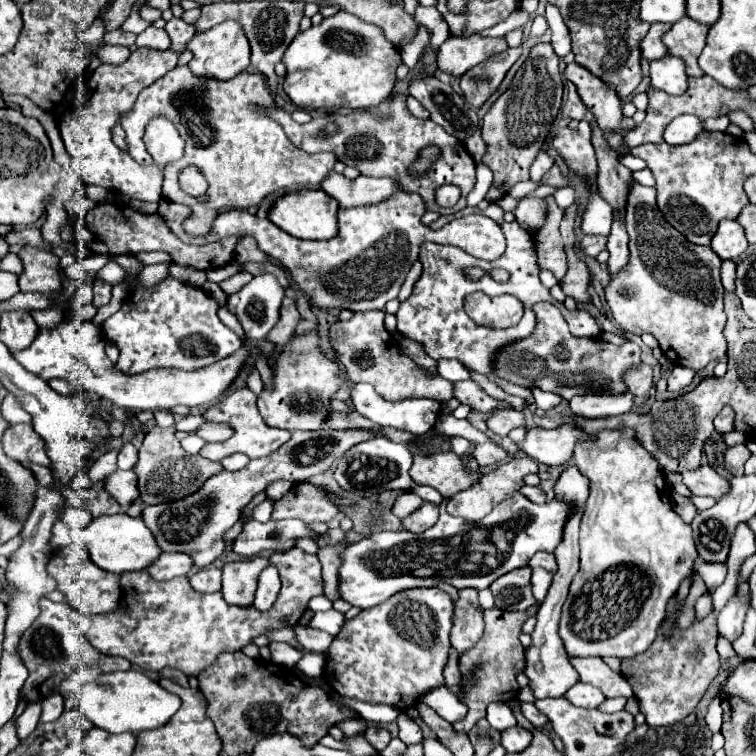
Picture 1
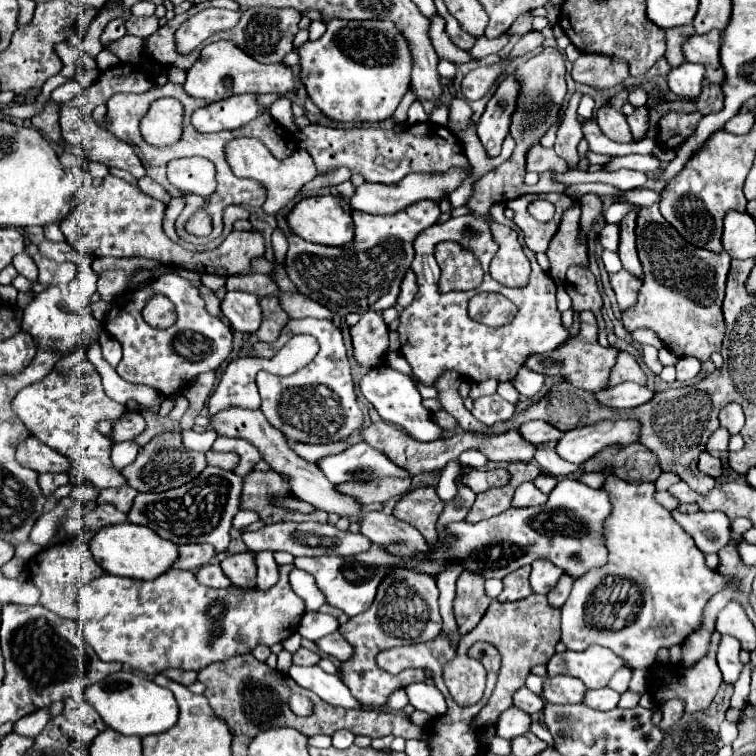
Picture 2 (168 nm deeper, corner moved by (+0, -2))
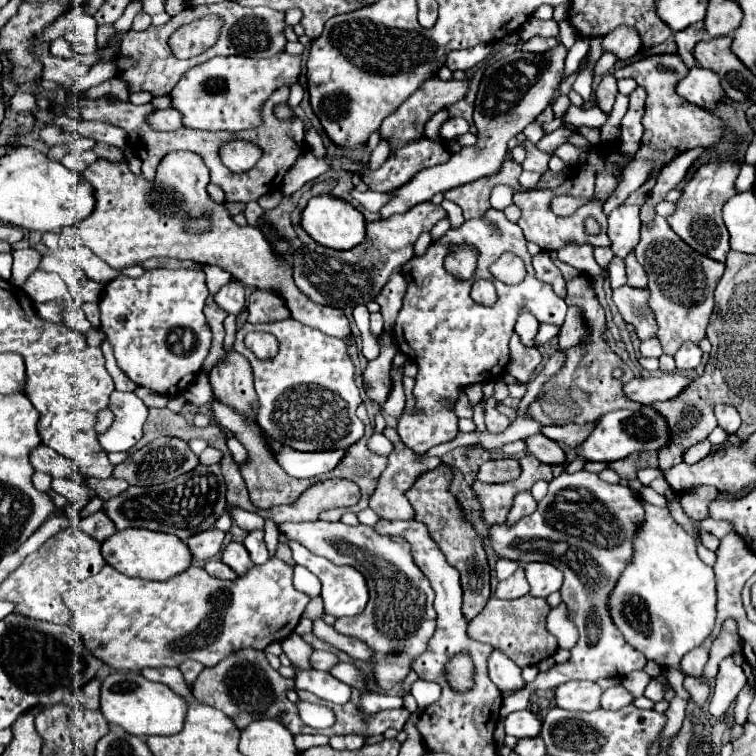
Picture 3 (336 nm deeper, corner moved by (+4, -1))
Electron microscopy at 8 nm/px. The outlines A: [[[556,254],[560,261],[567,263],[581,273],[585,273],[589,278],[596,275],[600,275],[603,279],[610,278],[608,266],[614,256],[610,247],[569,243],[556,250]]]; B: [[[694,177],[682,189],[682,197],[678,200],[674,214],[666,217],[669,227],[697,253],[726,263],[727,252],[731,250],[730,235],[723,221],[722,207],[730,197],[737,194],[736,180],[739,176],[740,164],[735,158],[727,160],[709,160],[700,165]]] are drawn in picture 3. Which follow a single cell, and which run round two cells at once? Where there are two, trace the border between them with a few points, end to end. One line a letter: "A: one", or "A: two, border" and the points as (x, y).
A: two, border (594, 247), (594, 260), (600, 266), (607, 268)
B: one

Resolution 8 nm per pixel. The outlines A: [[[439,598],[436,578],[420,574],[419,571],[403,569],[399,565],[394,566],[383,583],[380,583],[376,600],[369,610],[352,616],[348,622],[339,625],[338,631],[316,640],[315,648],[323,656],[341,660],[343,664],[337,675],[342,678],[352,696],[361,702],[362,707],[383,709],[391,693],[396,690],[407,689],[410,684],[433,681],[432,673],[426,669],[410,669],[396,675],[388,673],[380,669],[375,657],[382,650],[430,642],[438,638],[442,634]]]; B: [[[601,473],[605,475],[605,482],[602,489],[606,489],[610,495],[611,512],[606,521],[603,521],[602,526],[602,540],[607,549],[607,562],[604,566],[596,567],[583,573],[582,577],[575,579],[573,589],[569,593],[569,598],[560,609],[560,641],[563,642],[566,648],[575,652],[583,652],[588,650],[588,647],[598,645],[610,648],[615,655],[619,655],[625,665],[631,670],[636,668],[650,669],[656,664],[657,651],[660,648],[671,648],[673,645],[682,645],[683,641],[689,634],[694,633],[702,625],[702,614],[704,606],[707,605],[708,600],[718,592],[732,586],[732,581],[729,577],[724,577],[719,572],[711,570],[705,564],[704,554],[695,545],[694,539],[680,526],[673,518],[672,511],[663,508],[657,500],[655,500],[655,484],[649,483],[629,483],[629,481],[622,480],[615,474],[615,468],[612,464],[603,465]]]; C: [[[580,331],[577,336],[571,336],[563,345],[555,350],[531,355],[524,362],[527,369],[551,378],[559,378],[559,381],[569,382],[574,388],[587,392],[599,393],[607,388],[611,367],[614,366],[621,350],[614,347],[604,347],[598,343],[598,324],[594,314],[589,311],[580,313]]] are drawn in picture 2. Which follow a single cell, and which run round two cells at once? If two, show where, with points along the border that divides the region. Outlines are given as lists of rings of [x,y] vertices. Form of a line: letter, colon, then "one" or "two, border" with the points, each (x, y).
A: two, border (337, 631), (351, 647), (350, 656), (342, 662)
B: one
C: one

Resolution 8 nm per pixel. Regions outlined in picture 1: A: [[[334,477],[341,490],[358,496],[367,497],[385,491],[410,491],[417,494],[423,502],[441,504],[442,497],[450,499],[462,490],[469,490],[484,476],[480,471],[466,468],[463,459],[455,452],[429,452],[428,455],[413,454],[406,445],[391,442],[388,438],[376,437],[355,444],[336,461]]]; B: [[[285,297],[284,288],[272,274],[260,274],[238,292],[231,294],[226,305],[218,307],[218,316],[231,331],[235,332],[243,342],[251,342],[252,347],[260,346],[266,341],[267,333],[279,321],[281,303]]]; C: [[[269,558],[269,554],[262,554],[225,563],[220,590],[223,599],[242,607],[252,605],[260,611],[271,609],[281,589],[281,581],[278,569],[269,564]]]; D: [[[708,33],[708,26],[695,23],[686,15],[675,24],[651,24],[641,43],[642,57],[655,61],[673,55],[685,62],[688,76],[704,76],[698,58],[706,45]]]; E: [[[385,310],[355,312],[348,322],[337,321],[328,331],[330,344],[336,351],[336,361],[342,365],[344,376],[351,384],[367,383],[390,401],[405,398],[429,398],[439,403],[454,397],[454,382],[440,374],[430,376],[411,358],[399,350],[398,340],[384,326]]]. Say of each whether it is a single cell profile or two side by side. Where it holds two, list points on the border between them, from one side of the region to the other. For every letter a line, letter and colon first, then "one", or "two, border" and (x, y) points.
A: two, border (413, 454), (409, 469), (410, 477), (417, 483), (432, 485), (442, 496)
B: two, border (226, 305), (228, 311), (241, 326), (245, 335), (245, 341)
C: two, border (268, 563), (257, 576), (252, 605)
D: two, border (672, 24), (661, 38), (670, 54)
E: one

